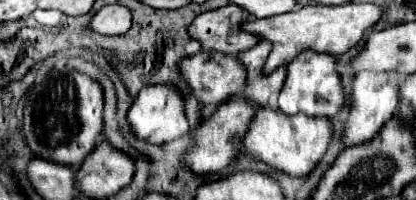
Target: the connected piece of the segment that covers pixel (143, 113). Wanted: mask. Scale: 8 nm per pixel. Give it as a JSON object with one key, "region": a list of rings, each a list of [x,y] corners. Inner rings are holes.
{"region":[[[150,84],[144,86],[134,100],[130,112],[128,112],[130,126],[138,138],[146,138],[152,144],[166,144],[176,140],[188,130],[188,118],[186,118],[186,100],[182,96],[182,90],[168,84]]]}

